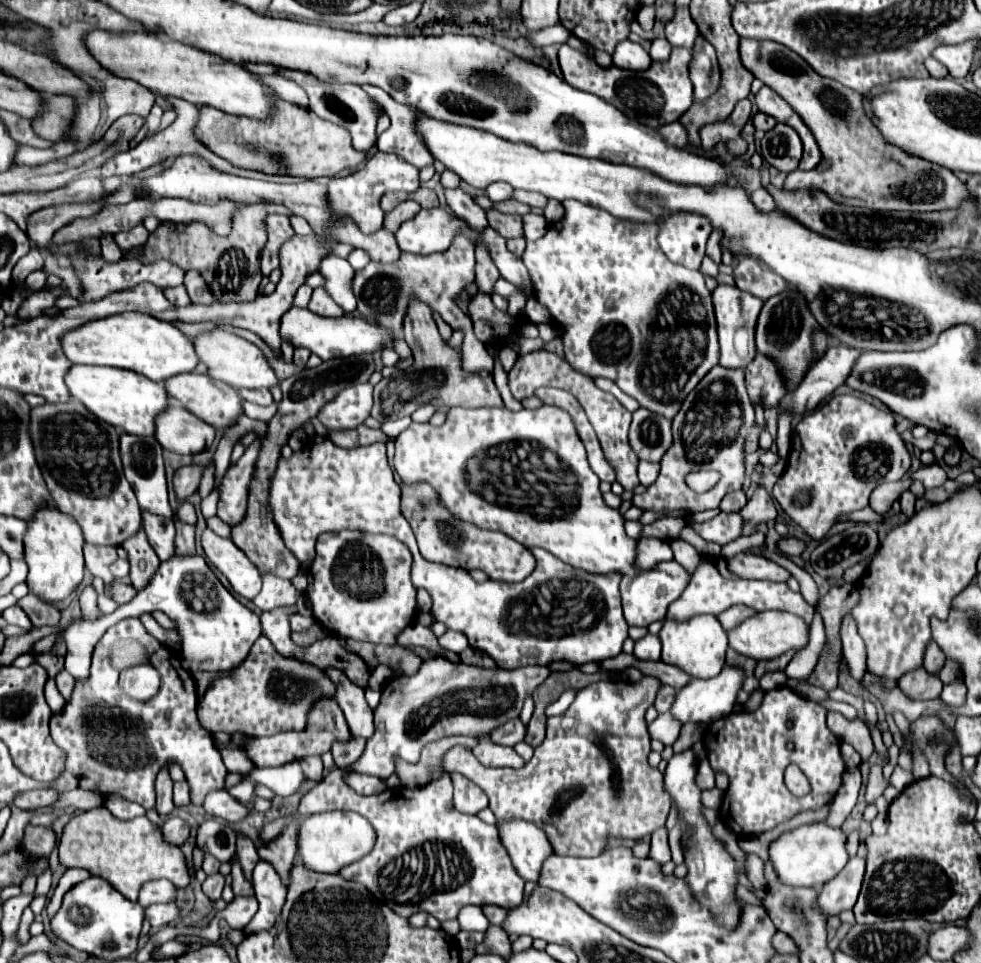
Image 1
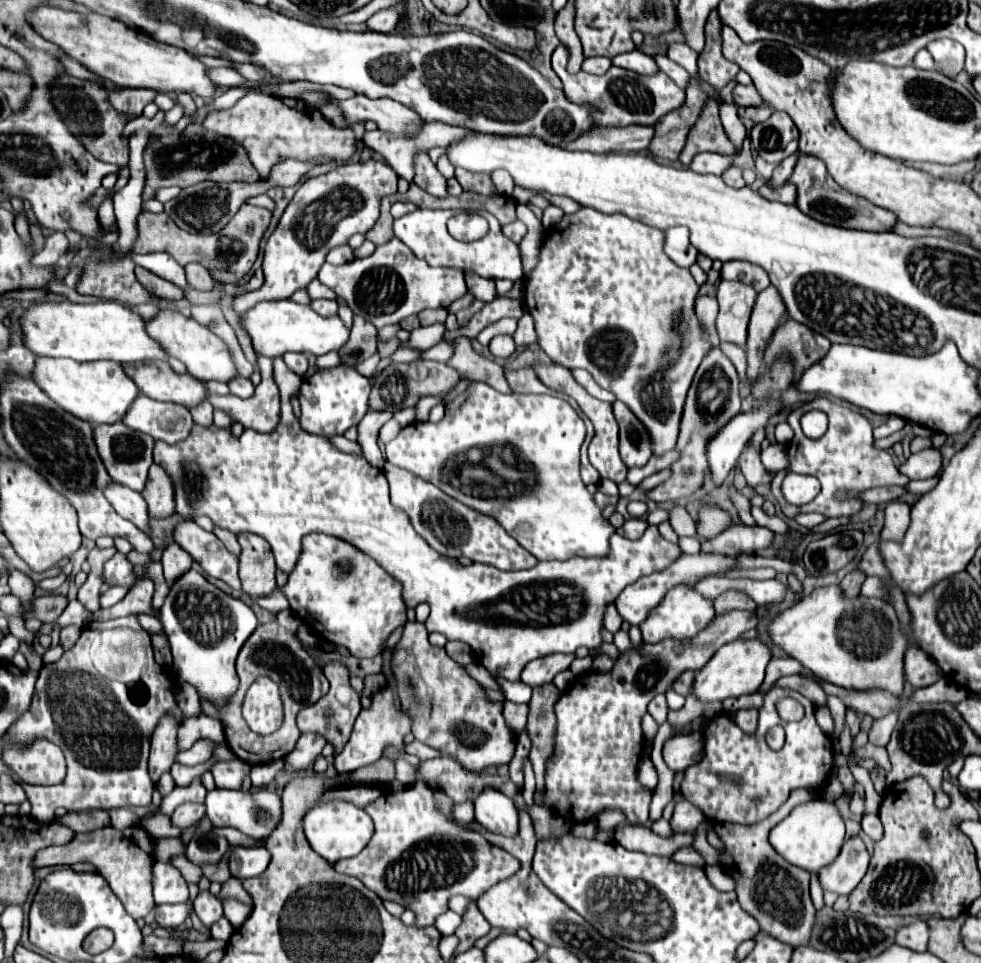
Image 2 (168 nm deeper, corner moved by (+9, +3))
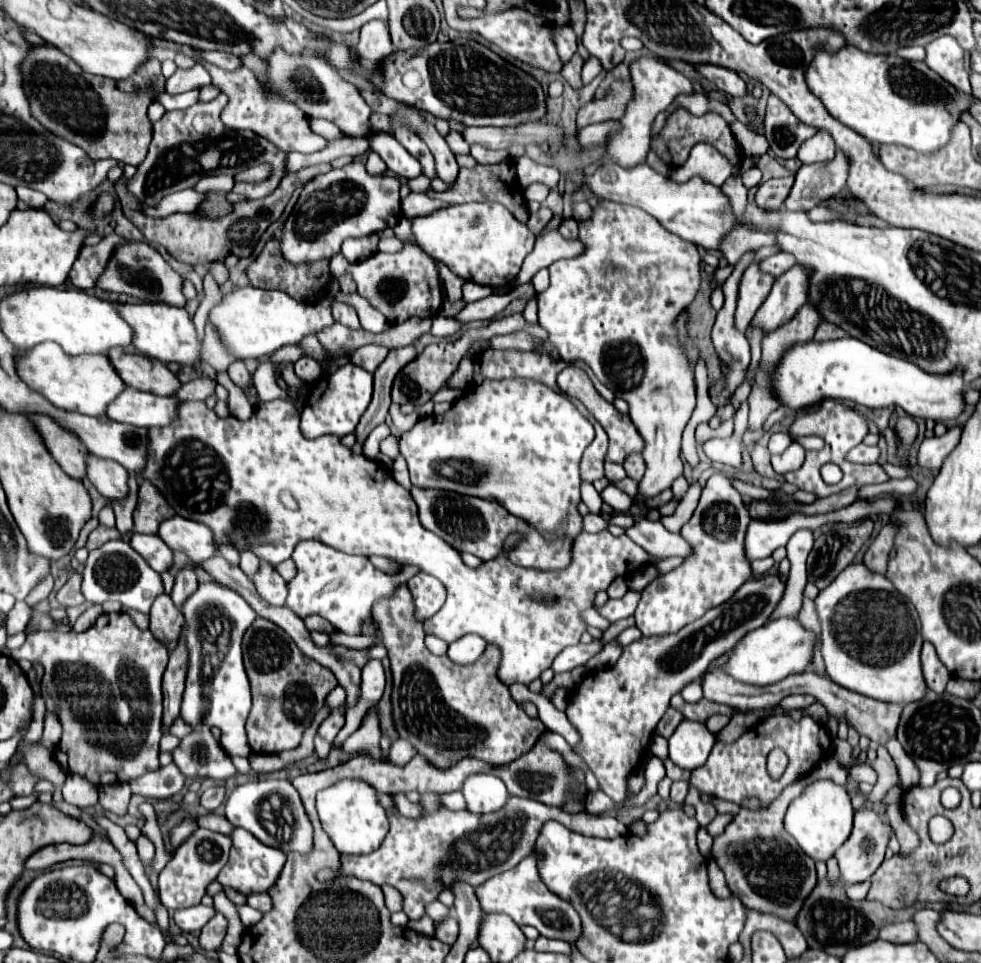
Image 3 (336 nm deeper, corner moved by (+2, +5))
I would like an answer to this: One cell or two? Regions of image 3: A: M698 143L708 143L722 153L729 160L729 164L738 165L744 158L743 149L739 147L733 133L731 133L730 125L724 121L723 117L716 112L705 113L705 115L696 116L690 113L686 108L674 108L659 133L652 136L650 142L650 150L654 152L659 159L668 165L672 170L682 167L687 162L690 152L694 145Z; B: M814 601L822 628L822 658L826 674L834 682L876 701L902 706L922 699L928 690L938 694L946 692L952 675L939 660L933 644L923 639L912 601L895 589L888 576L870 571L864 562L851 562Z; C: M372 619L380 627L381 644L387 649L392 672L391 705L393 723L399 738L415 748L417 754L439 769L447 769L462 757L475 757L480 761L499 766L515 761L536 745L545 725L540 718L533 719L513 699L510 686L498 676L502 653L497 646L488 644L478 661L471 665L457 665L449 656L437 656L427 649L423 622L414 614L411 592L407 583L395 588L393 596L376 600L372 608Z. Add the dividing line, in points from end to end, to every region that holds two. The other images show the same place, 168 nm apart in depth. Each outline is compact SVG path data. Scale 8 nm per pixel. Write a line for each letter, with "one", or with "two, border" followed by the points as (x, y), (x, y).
A: one
B: two, border (924, 640), (921, 644), (919, 660), (922, 675), (928, 689)
C: one

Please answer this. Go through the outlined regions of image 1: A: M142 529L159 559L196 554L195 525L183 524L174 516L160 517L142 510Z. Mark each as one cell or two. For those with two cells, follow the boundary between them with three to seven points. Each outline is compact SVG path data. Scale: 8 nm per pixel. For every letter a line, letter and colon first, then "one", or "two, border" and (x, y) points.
A: two, border (173, 516), (175, 535), (175, 554)

